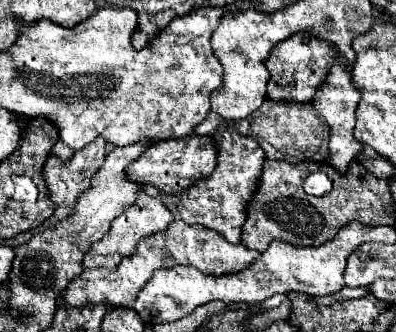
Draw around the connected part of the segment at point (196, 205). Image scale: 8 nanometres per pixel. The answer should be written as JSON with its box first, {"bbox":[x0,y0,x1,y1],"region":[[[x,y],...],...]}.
{"bbox":[178,128,264,244],"region":[[[220,128],[220,132],[214,134],[214,140],[218,144],[218,164],[206,180],[200,180],[192,188],[188,188],[188,200],[186,204],[178,204],[178,212],[186,224],[206,226],[222,234],[230,244],[236,244],[240,242],[242,234],[244,206],[252,198],[256,182],[260,178],[264,150],[254,138],[242,136],[236,128]]]}

